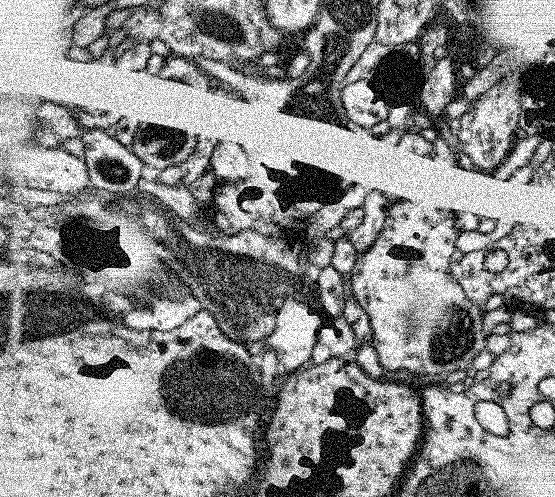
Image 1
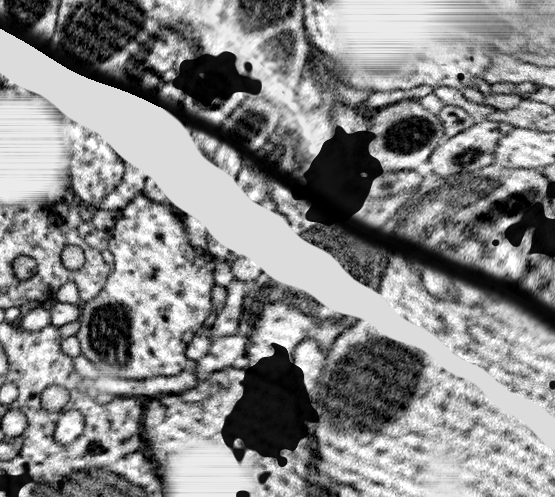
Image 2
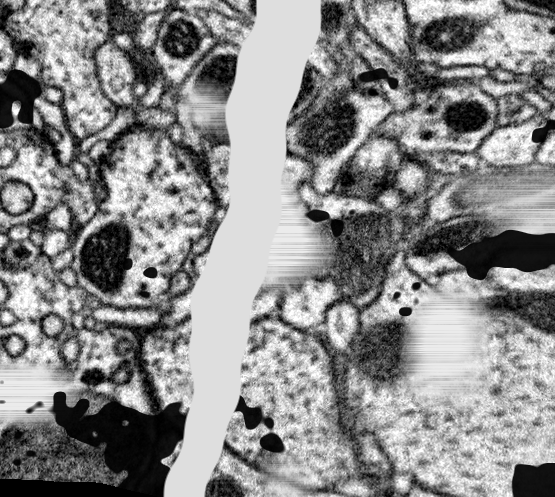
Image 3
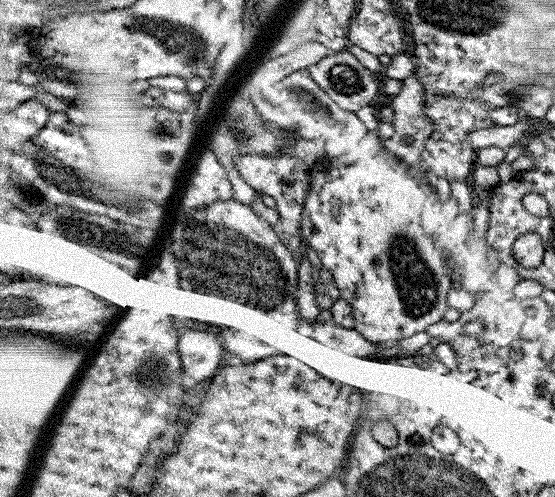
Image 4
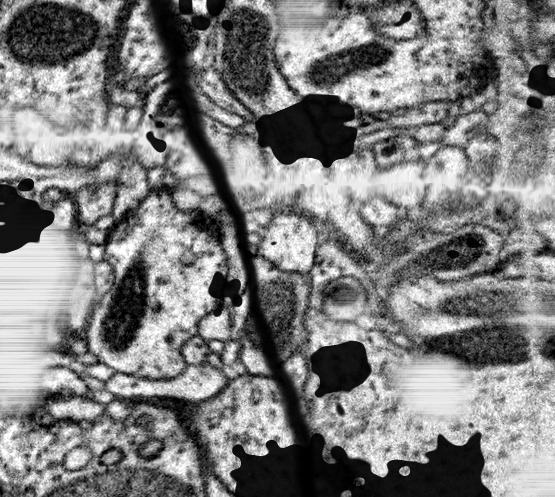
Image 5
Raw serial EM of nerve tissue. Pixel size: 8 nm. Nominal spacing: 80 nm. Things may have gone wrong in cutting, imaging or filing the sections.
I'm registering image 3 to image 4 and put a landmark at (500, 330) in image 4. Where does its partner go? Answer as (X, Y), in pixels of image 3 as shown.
(27, 291)

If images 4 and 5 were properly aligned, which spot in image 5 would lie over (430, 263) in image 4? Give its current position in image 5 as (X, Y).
(99, 311)

